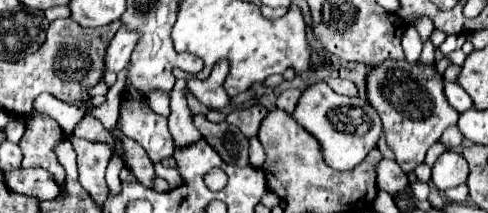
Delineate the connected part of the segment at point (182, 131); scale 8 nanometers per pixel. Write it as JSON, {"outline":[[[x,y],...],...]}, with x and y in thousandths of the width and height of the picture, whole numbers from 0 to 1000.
{"outline":[[[365,371],[357,423],[348,432],[348,545],[344,545],[344,582],[348,582],[348,620],[357,638],[357,685],[361,695],[381,695],[398,667],[406,667],[414,638],[402,610],[402,592],[393,582],[393,535],[385,516],[381,460],[377,460],[377,413],[381,413],[381,376]]]}

